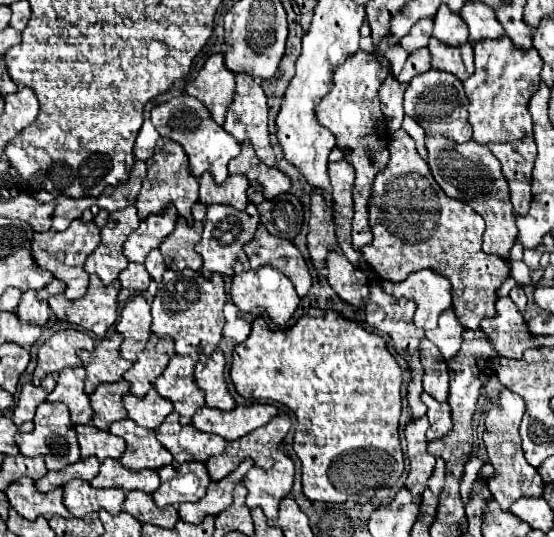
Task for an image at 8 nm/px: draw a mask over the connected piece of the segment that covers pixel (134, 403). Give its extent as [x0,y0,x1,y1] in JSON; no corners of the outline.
[123,389,173,429]

